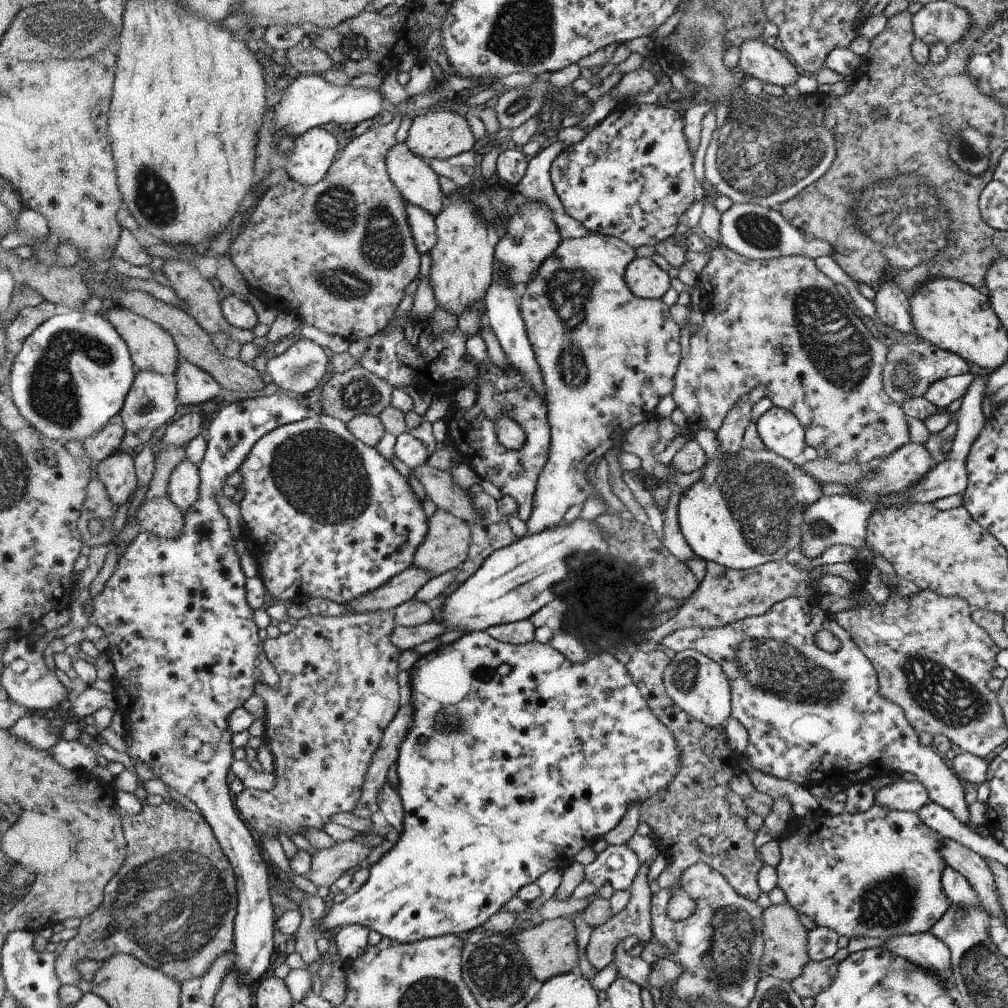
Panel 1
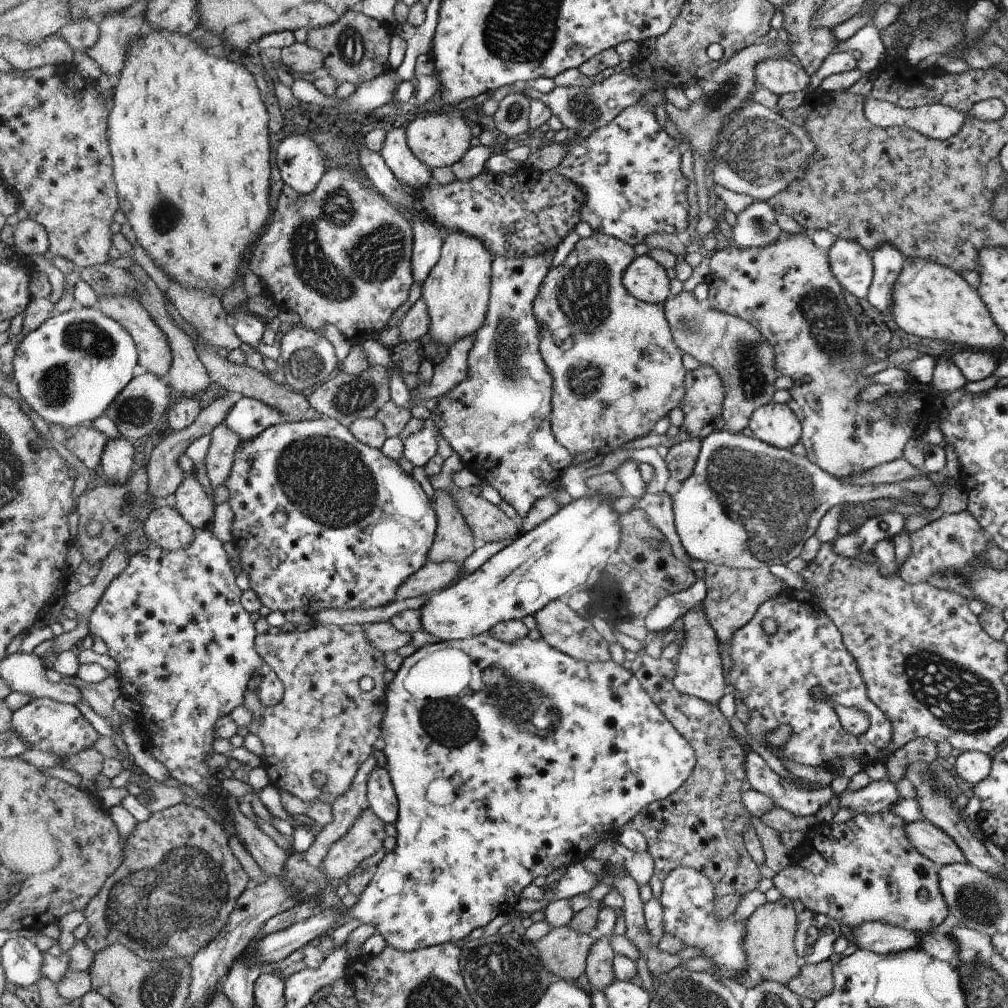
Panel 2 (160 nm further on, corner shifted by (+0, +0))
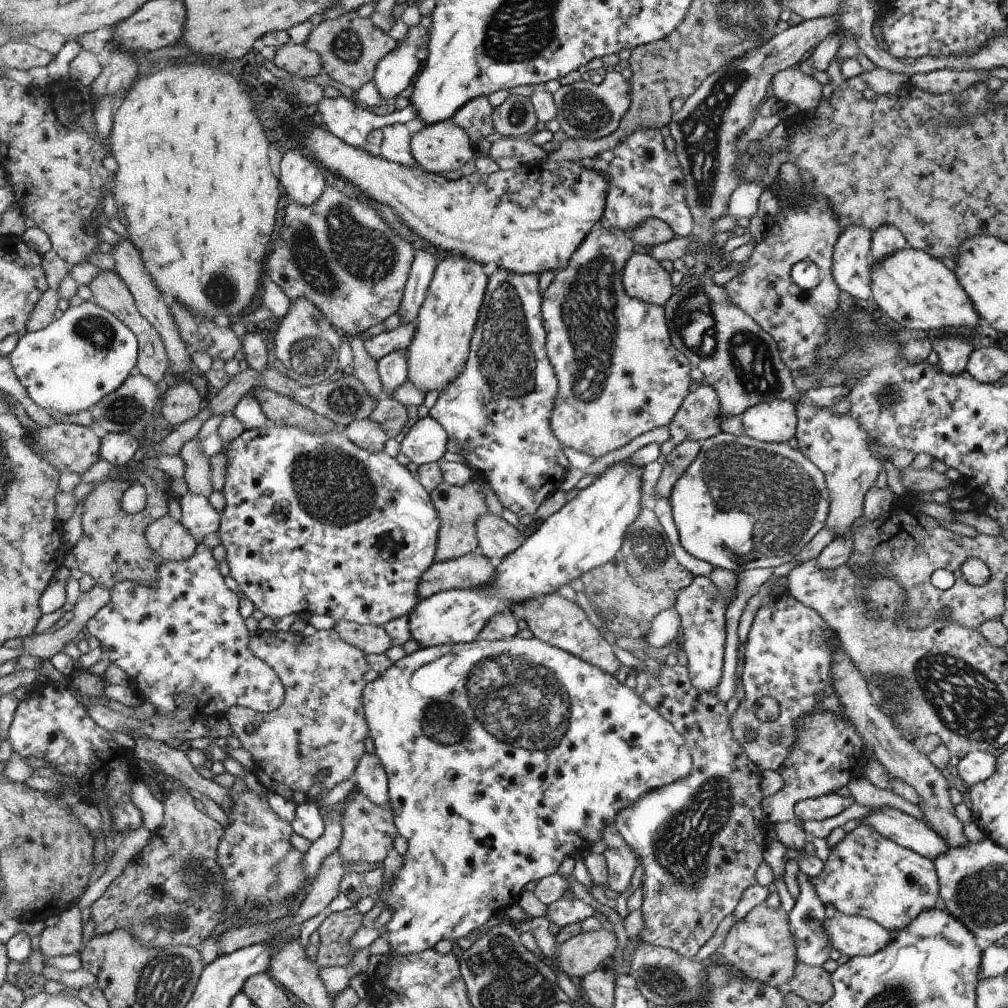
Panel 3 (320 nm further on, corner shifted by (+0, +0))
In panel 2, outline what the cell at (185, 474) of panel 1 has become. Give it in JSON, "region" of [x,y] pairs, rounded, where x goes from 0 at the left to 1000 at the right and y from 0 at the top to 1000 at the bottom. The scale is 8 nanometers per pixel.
{"region":[[[185,470],[173,491],[176,508],[180,509],[191,525],[208,524],[213,514],[214,501],[211,494],[202,488],[192,470]]]}

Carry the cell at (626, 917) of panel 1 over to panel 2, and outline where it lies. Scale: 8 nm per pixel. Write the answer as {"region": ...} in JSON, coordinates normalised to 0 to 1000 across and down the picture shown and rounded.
{"region":[[[600,930],[591,933],[587,943],[584,945],[583,959],[580,966],[587,982],[599,982],[609,974],[609,962],[607,954],[611,946],[605,937],[605,931]]]}

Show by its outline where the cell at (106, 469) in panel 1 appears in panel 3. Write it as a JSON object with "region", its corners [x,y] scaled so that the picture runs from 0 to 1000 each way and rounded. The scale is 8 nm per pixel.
{"region":[[[100,430],[99,454],[109,460],[123,463],[132,457],[137,446],[137,435],[128,430]]]}

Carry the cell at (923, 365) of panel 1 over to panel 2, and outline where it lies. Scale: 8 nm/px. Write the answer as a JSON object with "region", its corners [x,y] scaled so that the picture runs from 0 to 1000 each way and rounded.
{"region":[[[950,349],[938,354],[958,375],[958,378],[968,379],[983,374],[984,369],[990,365],[992,353],[981,349]]]}

